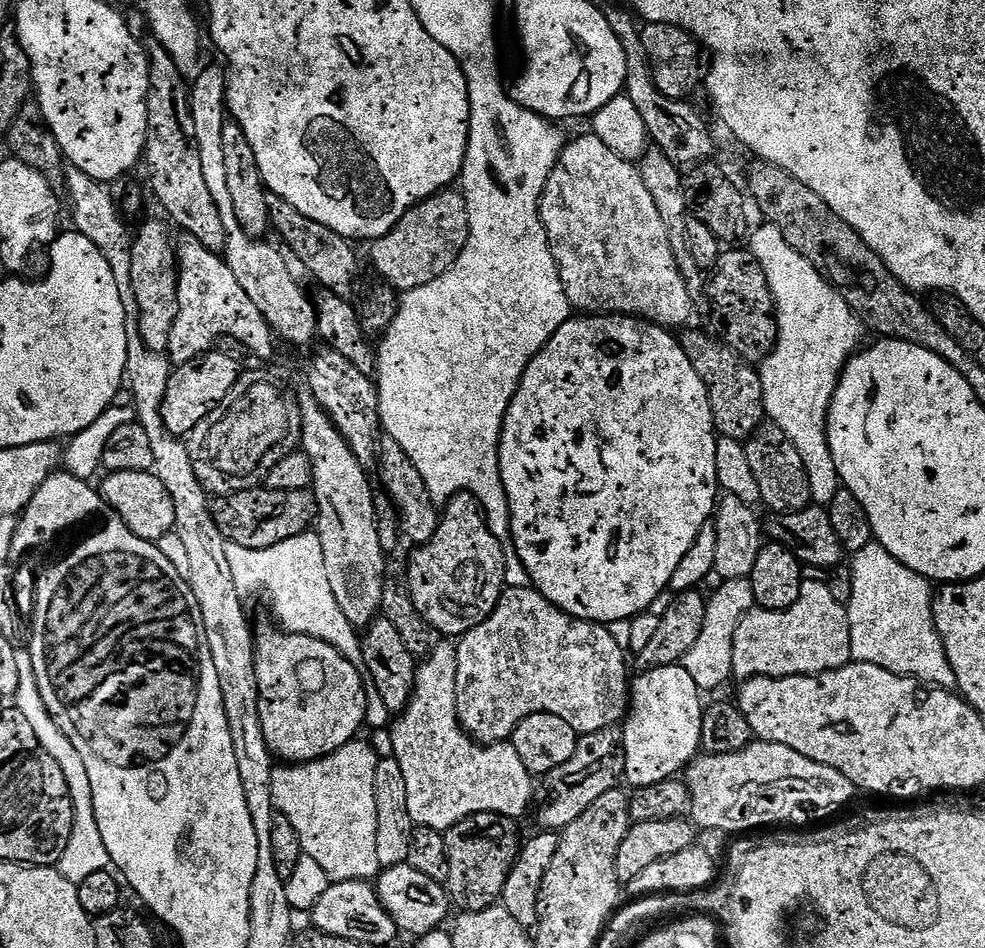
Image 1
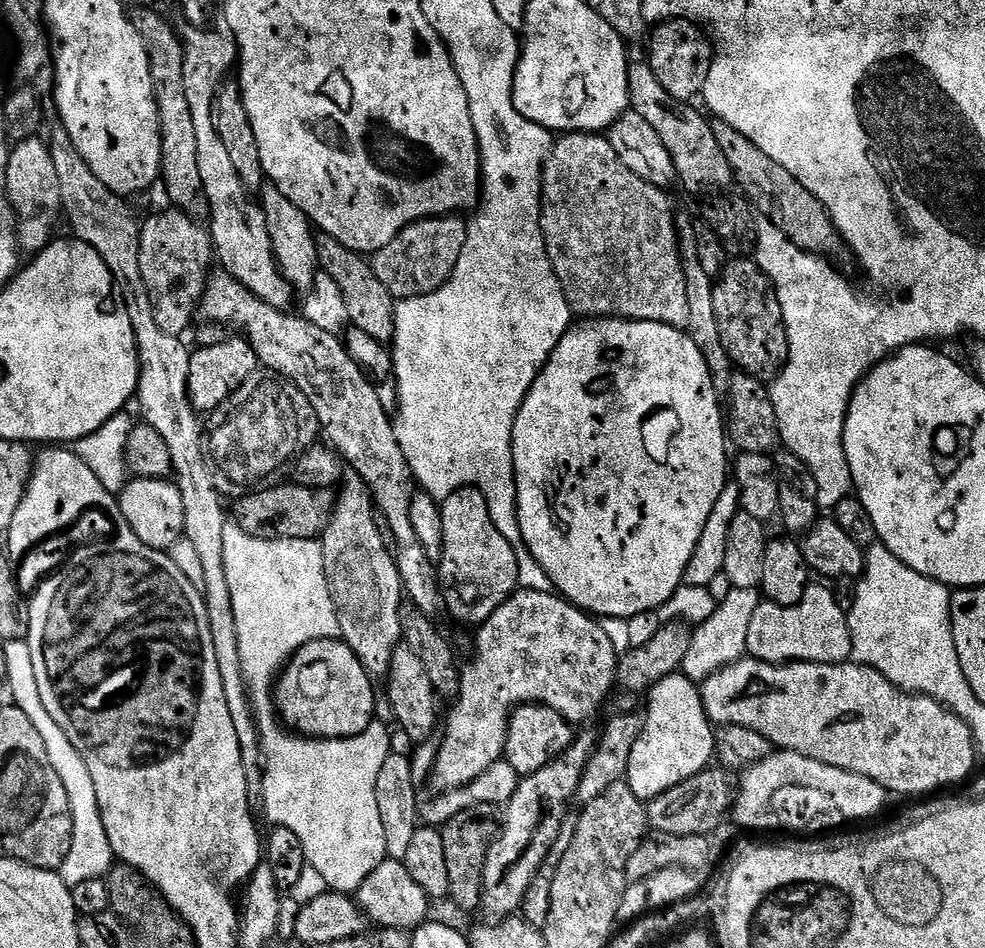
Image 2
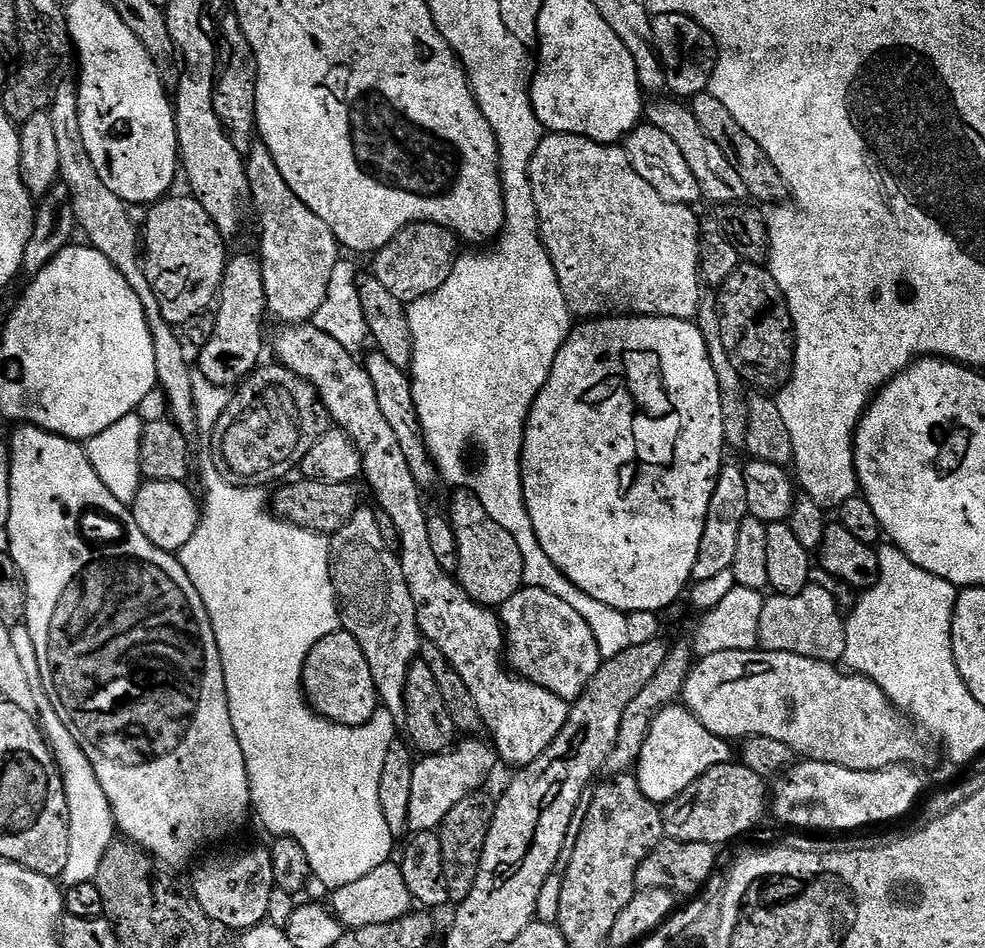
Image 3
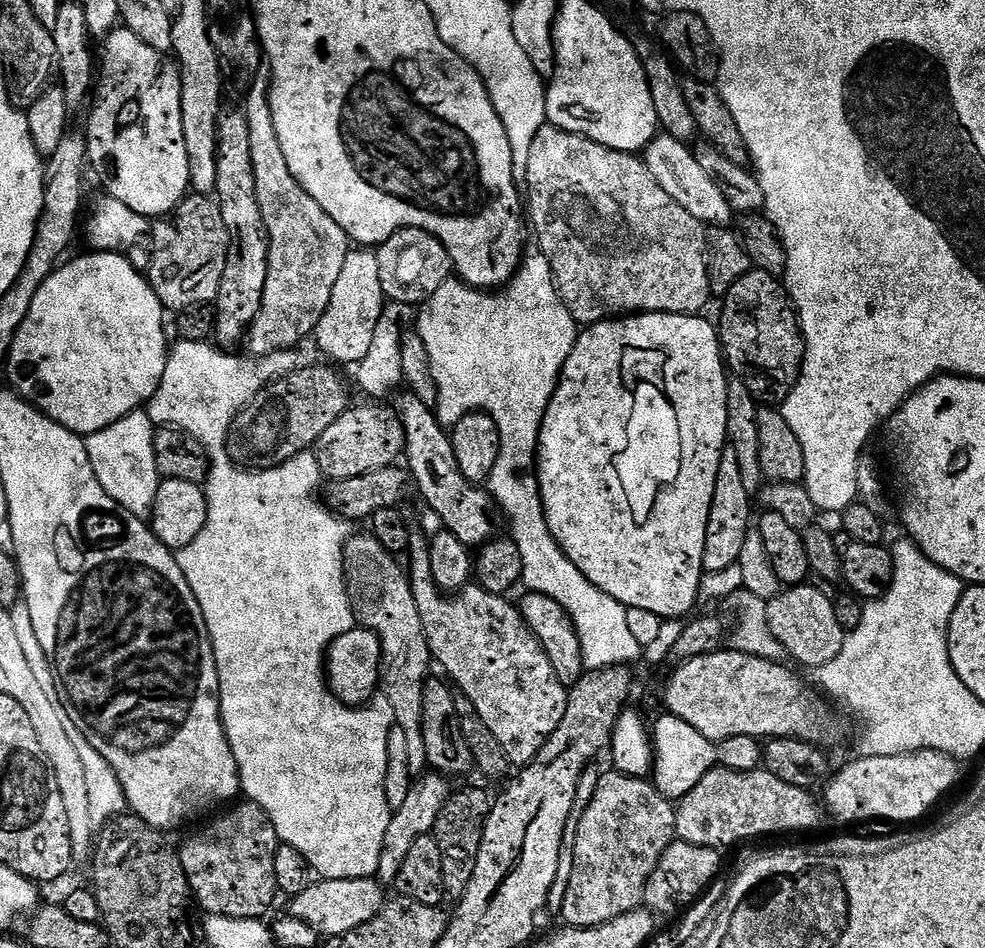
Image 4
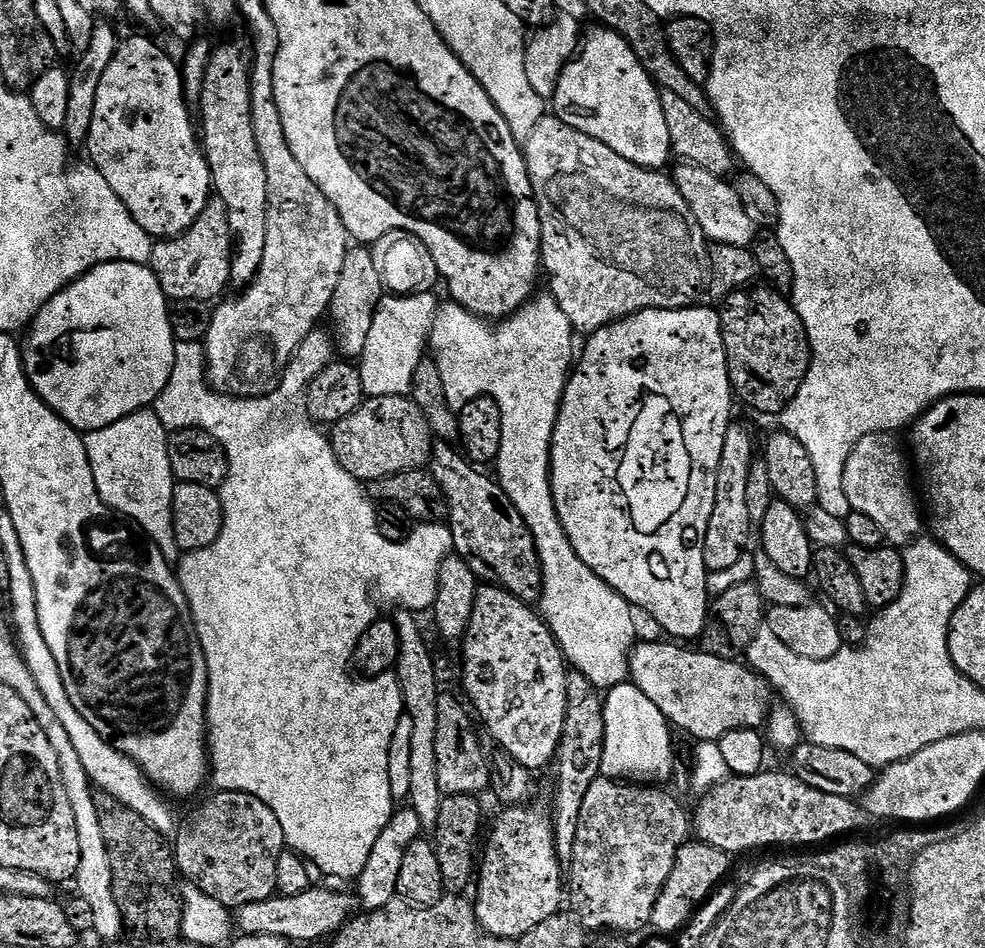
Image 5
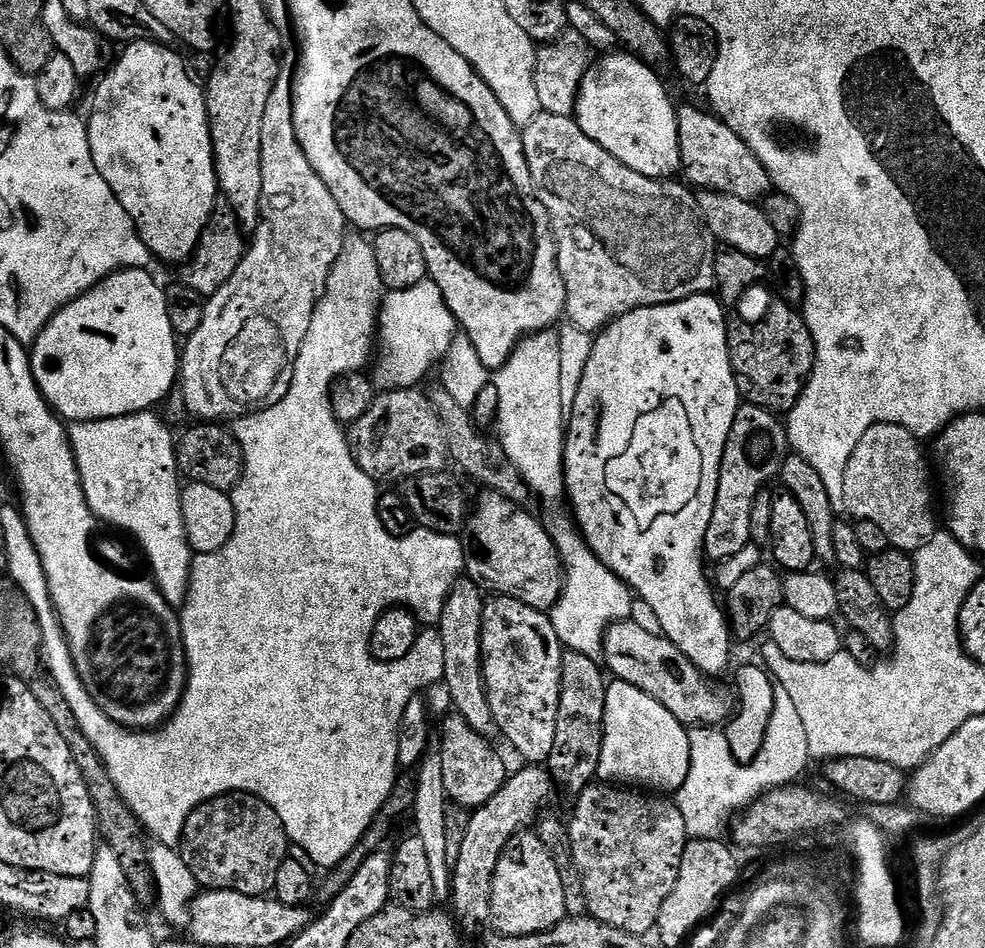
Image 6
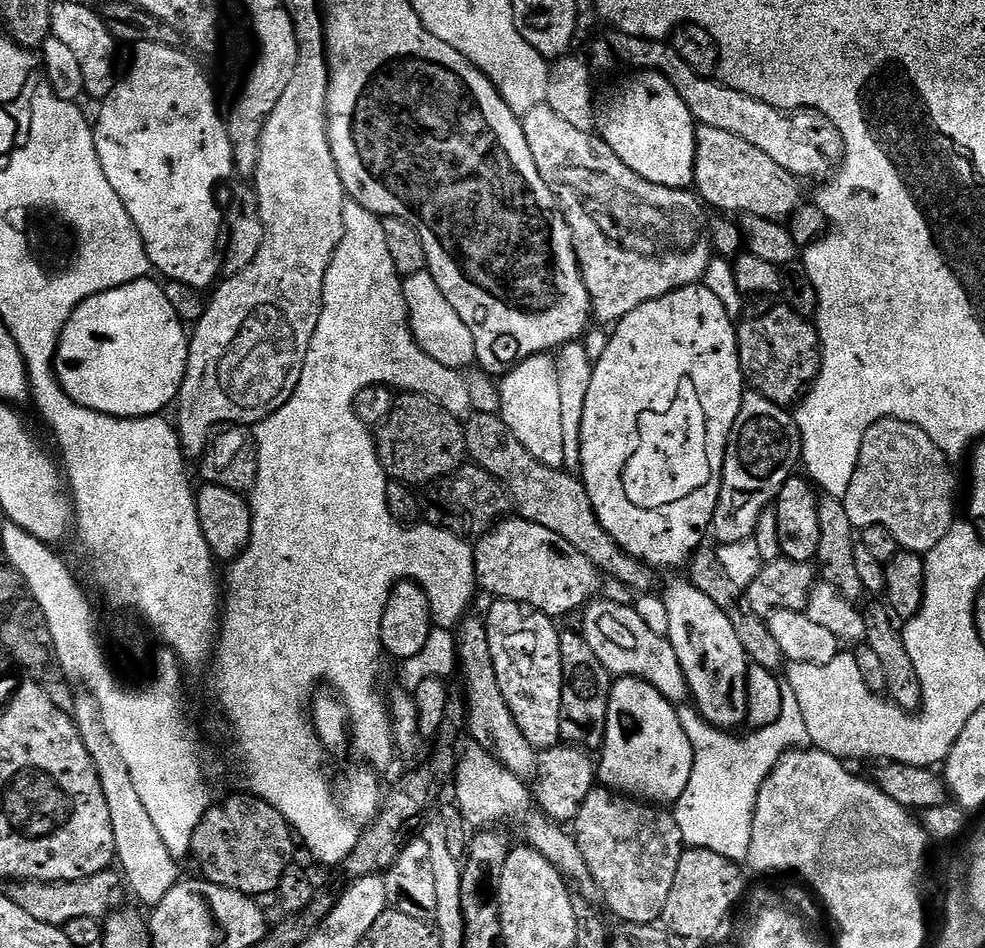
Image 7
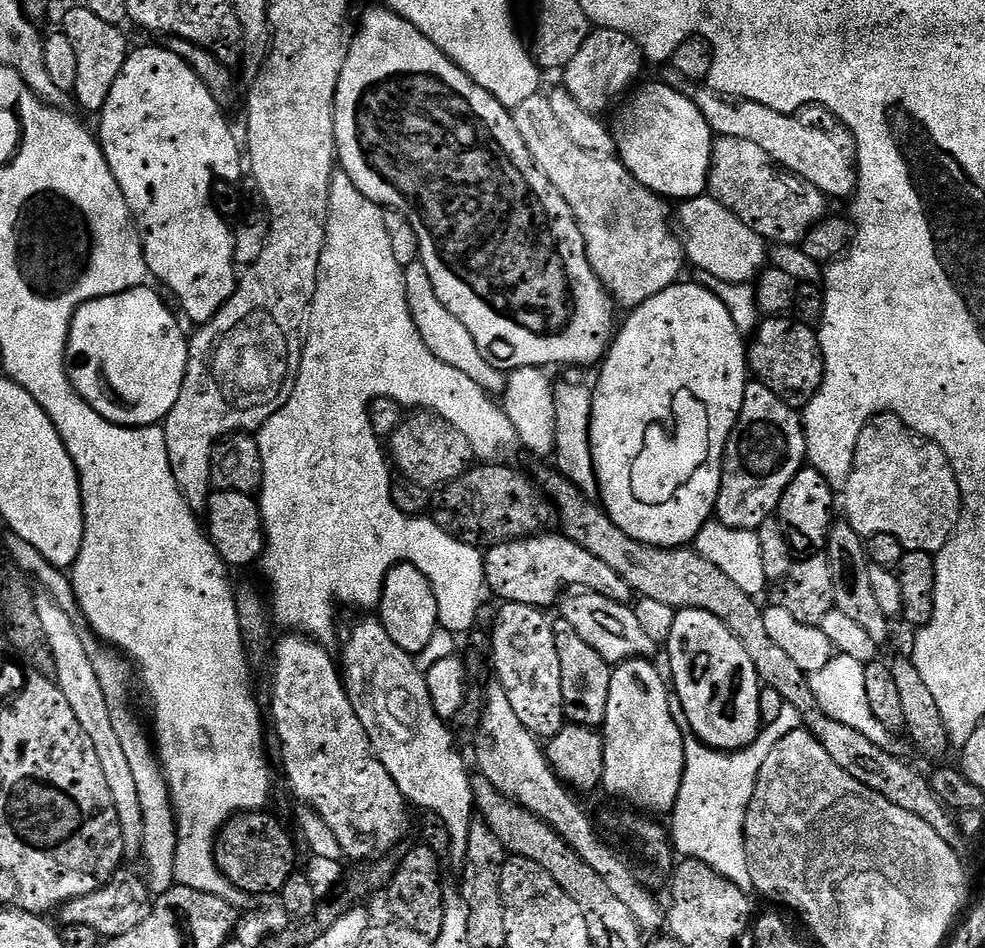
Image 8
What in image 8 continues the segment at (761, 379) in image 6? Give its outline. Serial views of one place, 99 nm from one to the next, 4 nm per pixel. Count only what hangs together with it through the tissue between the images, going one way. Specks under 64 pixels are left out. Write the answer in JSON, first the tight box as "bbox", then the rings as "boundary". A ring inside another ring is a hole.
{"bbox":[746,316,824,410],"boundary":[[[773,316],[756,328],[751,339],[746,348],[751,375],[774,390],[790,407],[803,410],[824,381],[824,355],[817,329],[799,318]]]}

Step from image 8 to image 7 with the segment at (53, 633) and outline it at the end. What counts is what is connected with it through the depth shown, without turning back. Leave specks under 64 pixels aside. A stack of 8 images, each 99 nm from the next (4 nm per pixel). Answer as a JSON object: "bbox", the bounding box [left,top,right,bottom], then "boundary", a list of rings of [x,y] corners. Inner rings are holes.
{"bbox":[70,694,182,906],"boundary":[[[87,694],[77,695],[70,715],[82,738],[82,746],[86,746],[86,754],[92,756],[94,766],[98,770],[98,782],[102,782],[106,806],[110,806],[116,860],[123,883],[127,891],[131,895],[133,892],[142,903],[155,906],[162,902],[162,898],[166,898],[166,894],[175,886],[177,880],[181,879],[182,872],[176,869],[179,868],[178,861],[166,850],[166,844],[159,837],[154,822],[150,822],[150,814],[146,814],[146,806],[142,806],[142,798],[138,798],[138,790],[134,790],[130,770],[126,770],[122,754],[118,754],[114,742],[110,742],[110,734],[106,734],[106,726],[102,726],[102,718],[98,714],[98,704],[94,702],[94,698]]]}

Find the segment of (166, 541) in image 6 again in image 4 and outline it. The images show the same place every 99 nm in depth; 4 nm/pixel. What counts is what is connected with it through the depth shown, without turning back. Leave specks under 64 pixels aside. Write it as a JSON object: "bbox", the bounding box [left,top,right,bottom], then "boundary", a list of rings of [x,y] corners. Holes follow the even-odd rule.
{"bbox":[86,410,162,518],"boundary":[[[137,410],[106,426],[106,430],[98,430],[86,440],[90,466],[94,466],[94,474],[98,474],[102,490],[106,490],[106,494],[114,498],[118,506],[141,518],[151,513],[162,479],[158,462],[154,458],[154,438],[157,431],[157,425],[148,417],[147,411]]]}

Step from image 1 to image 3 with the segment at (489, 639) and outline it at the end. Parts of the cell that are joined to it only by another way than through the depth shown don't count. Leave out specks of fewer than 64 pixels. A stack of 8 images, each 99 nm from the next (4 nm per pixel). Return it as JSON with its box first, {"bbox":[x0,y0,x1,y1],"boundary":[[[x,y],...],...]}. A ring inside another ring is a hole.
{"bbox":[408,586,602,833],"boundary":[[[524,586],[498,608],[498,615],[504,626],[506,664],[515,675],[569,702],[576,701],[590,686],[602,663],[598,638],[594,638],[594,630],[586,626],[582,614],[562,602],[562,598]],[[484,738],[461,739],[447,752],[440,752],[437,756],[425,756],[413,763],[414,779],[410,785],[408,815],[409,833],[437,831],[442,818],[446,818],[446,814],[450,814],[450,810],[454,810],[454,806],[458,806],[462,798],[485,787],[484,783],[491,778],[492,771],[495,770],[496,764],[498,765],[498,757],[495,747],[487,739],[480,739]]]}

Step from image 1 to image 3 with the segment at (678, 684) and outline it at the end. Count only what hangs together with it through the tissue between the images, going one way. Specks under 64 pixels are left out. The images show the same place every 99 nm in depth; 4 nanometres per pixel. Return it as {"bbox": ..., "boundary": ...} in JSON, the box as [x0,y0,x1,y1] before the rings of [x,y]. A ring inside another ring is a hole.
{"bbox":[634,705,733,806],"boundary":[[[669,705],[652,720],[634,775],[646,798],[663,806],[677,798],[700,775],[716,765],[731,761],[733,756],[729,741],[711,735],[683,705]]]}

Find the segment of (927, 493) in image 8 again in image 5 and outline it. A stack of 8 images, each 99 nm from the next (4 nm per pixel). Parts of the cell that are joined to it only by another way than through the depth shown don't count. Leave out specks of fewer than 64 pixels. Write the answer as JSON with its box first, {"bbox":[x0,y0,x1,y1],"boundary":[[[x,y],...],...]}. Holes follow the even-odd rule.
{"bbox":[842,432,922,546],"boundary":[[[890,432],[866,434],[866,438],[850,450],[850,458],[846,458],[846,470],[842,474],[842,499],[849,504],[847,507],[851,511],[869,516],[881,528],[889,545],[907,546],[921,535],[922,504],[916,501],[916,492],[912,489],[909,457],[906,452],[904,457],[896,439]]]}

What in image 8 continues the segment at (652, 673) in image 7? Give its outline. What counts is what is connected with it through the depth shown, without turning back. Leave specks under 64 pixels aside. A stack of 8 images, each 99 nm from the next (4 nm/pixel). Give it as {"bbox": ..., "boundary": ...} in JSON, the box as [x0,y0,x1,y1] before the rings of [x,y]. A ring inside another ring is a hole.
{"bbox":[562,590,658,666],"boundary":[[[576,590],[565,595],[563,604],[562,617],[578,630],[578,635],[592,646],[608,665],[615,666],[623,660],[652,658],[655,657],[655,652],[658,652],[658,645],[642,630],[635,607],[614,602],[601,592],[587,590]]]}

